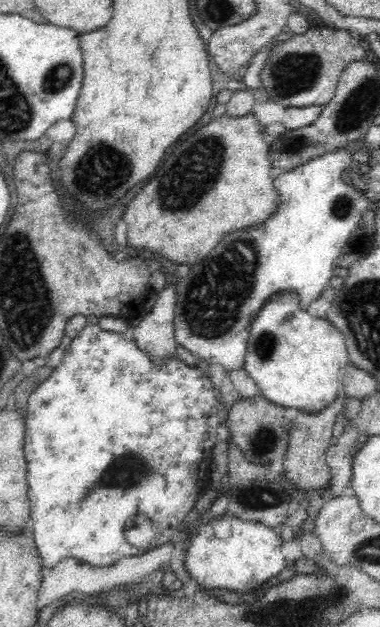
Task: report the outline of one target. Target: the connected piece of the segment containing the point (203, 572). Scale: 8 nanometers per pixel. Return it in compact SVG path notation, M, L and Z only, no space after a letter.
M225 514L225 518L211 520L199 532L188 540L188 548L184 560L186 571L197 582L198 586L208 590L227 590L235 594L247 594L263 586L263 582L272 576L277 576L286 565L285 557L281 553L282 539L273 528L257 520L243 520L236 516Z

